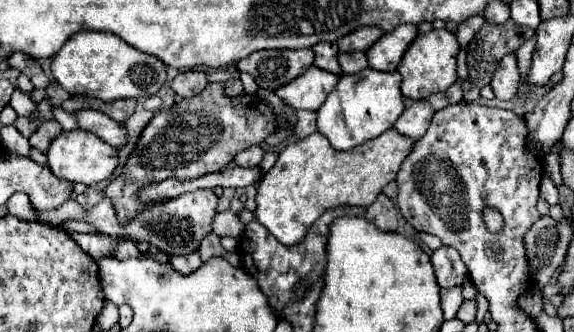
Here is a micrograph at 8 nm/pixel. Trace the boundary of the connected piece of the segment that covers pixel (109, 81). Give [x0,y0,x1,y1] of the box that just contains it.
[51,31,167,101]

